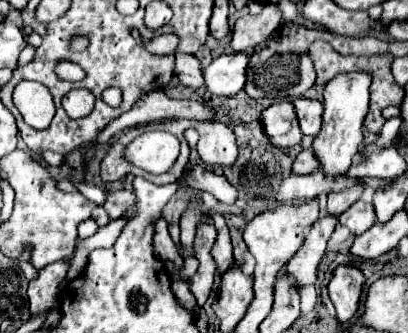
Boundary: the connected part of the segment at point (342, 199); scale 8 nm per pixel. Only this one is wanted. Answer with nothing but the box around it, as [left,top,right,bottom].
[327,186,363,216]

